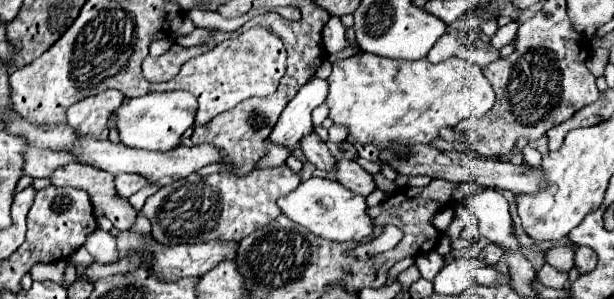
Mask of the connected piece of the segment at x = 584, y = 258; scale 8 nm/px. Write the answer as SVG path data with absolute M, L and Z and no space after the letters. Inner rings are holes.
M577 246L575 250L575 266L581 274L591 272L597 266L597 252L589 246Z

